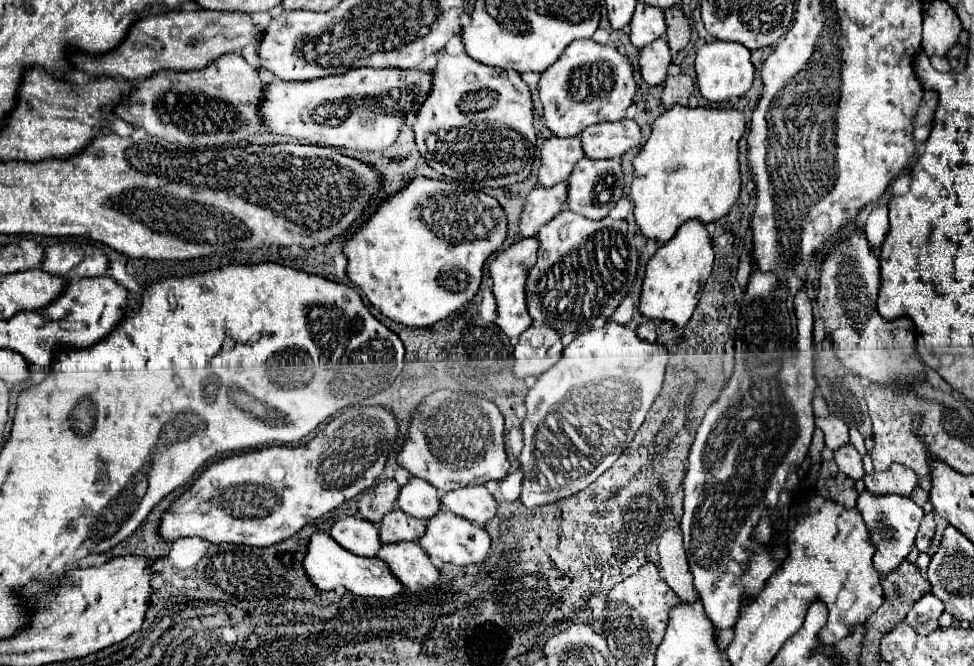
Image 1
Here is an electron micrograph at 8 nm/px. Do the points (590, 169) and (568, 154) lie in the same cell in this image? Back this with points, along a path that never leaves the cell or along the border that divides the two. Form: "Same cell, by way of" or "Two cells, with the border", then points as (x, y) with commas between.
Two cells, with the border (568, 182), (570, 174), (573, 172), (574, 166), (577, 165), (577, 163), (583, 157), (586, 156)

